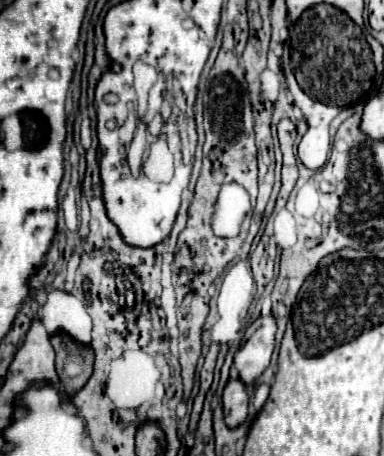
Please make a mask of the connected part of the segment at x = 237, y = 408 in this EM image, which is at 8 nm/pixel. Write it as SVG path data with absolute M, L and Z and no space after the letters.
M238 377L228 381L228 385L224 389L224 395L222 395L222 403L224 403L224 423L230 429L234 429L234 427L238 427L246 421L248 395L246 395L244 383Z

